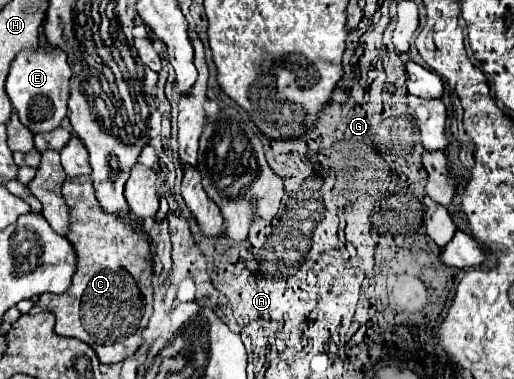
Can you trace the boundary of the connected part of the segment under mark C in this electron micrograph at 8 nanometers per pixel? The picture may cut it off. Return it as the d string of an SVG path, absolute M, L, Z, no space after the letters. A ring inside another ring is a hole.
M90 175L66 179L62 197L70 209L66 239L72 241L76 249L78 269L66 293L40 295L38 307L56 315L58 335L90 343L100 363L120 363L138 351L142 331L152 315L154 259L150 253L150 237L142 229L142 219L124 223L100 207Z

